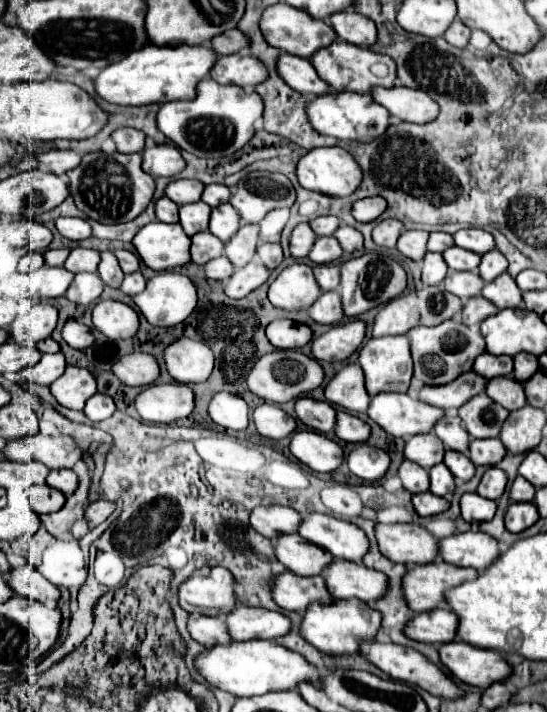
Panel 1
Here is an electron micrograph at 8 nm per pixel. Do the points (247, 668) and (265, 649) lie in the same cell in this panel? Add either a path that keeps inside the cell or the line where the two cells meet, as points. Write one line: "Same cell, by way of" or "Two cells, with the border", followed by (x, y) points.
Same cell, by way of (260, 662)

